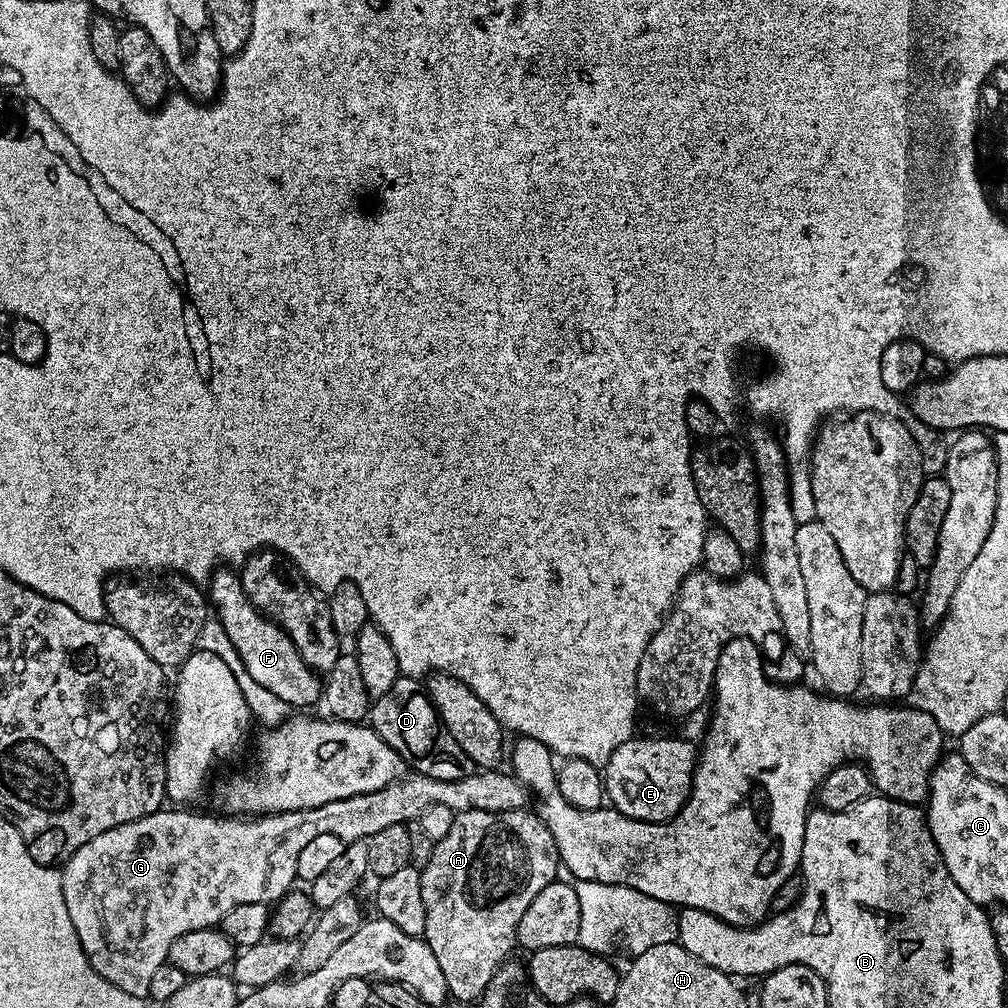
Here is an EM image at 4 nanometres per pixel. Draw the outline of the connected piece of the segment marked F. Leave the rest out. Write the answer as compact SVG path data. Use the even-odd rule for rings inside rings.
M217 570L210 577L211 584L210 604L214 609L215 619L219 620L221 626L224 627L226 638L230 638L230 642L234 644L234 649L238 652L238 657L241 658L246 673L250 674L259 685L270 690L275 697L288 703L292 710L308 710L311 709L308 708L311 704L319 705L322 700L321 677L310 666L306 666L302 654L298 654L294 642L290 642L287 634L273 620L263 616L250 602L250 598L246 598L240 585L239 575L232 570Z

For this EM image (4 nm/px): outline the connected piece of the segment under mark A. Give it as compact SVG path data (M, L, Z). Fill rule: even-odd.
M532 810L457 812L446 838L435 841L431 848L420 874L422 902L426 902L426 930L422 938L434 950L434 958L438 958L449 997L471 1005L479 1001L486 986L490 986L490 978L511 957L508 955L512 948L517 947L518 922L522 922L522 914L526 914L526 906L534 902L538 890L557 879L560 855L550 830Z

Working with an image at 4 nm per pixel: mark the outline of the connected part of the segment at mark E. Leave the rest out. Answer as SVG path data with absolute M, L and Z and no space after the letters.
M670 734L670 736L648 736L645 740L639 740L639 738L633 738L622 742L622 746L618 746L618 750L614 750L614 754L610 754L610 758L602 766L603 785L606 793L607 803L612 803L618 811L624 816L629 816L629 821L639 822L644 826L651 826L654 824L667 824L668 821L673 820L677 814L682 810L682 806L688 801L689 796L692 794L692 775L696 773L696 765L698 763L698 748L695 743L690 741L680 740L676 734Z

